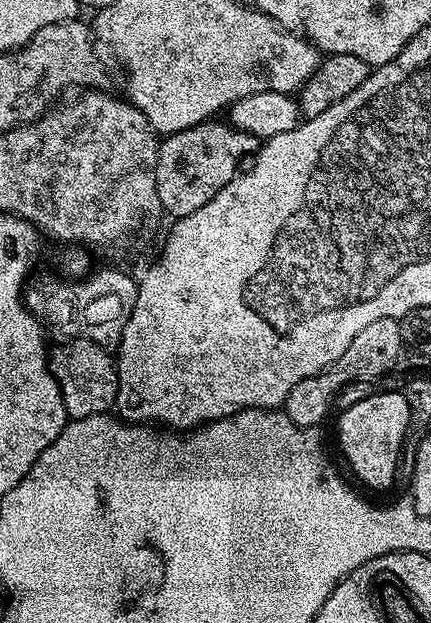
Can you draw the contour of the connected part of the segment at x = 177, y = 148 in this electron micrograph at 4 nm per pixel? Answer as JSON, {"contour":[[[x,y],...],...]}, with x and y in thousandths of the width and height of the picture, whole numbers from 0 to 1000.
{"contour":[[[529,196],[503,197],[455,199],[434,209],[401,212],[371,226],[360,266],[360,299],[374,332],[385,342],[394,340],[394,348],[418,350],[434,343],[452,343],[452,337],[462,337],[462,331],[480,331],[480,324],[490,324],[490,318],[499,318],[499,311],[508,311],[508,305],[517,305],[517,299],[527,299],[527,292],[536,292],[541,284],[552,281],[555,271],[561,268],[561,265],[557,266],[559,255],[568,249],[575,252],[580,247],[594,246],[601,236],[599,220],[543,205]]]}

